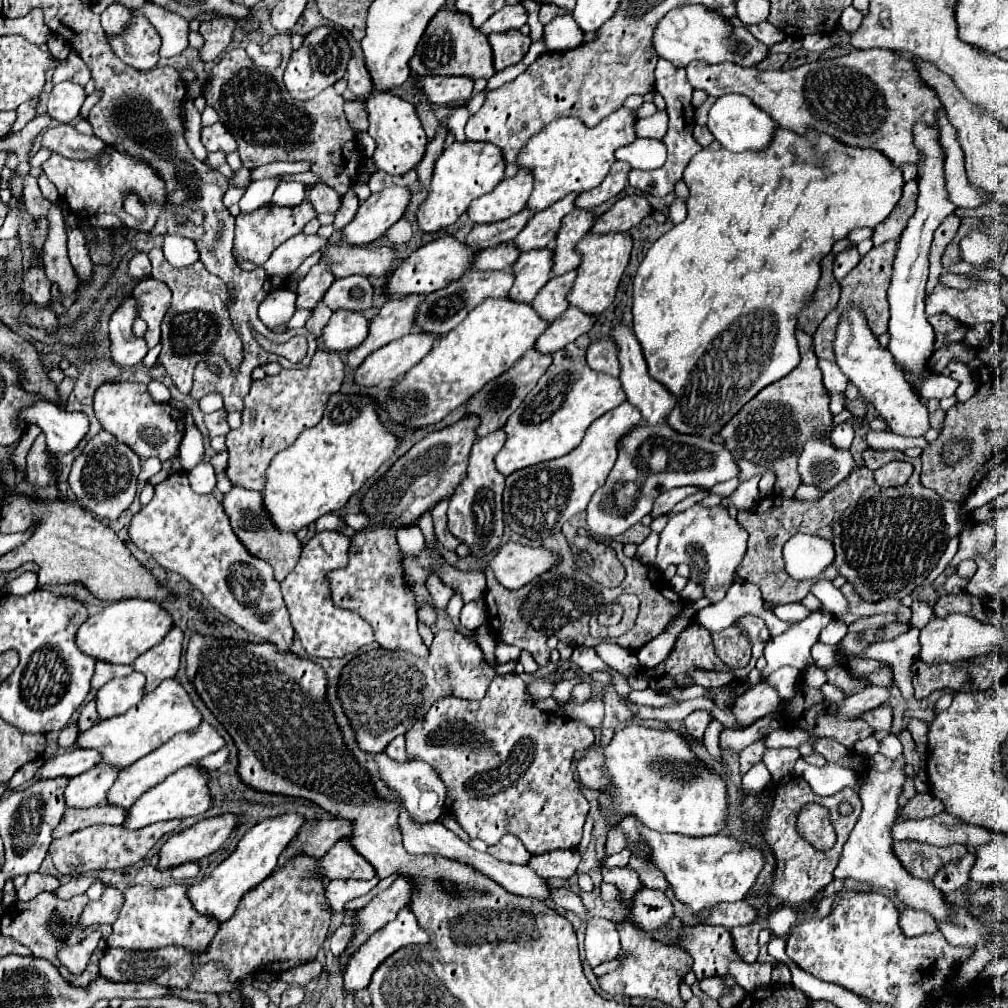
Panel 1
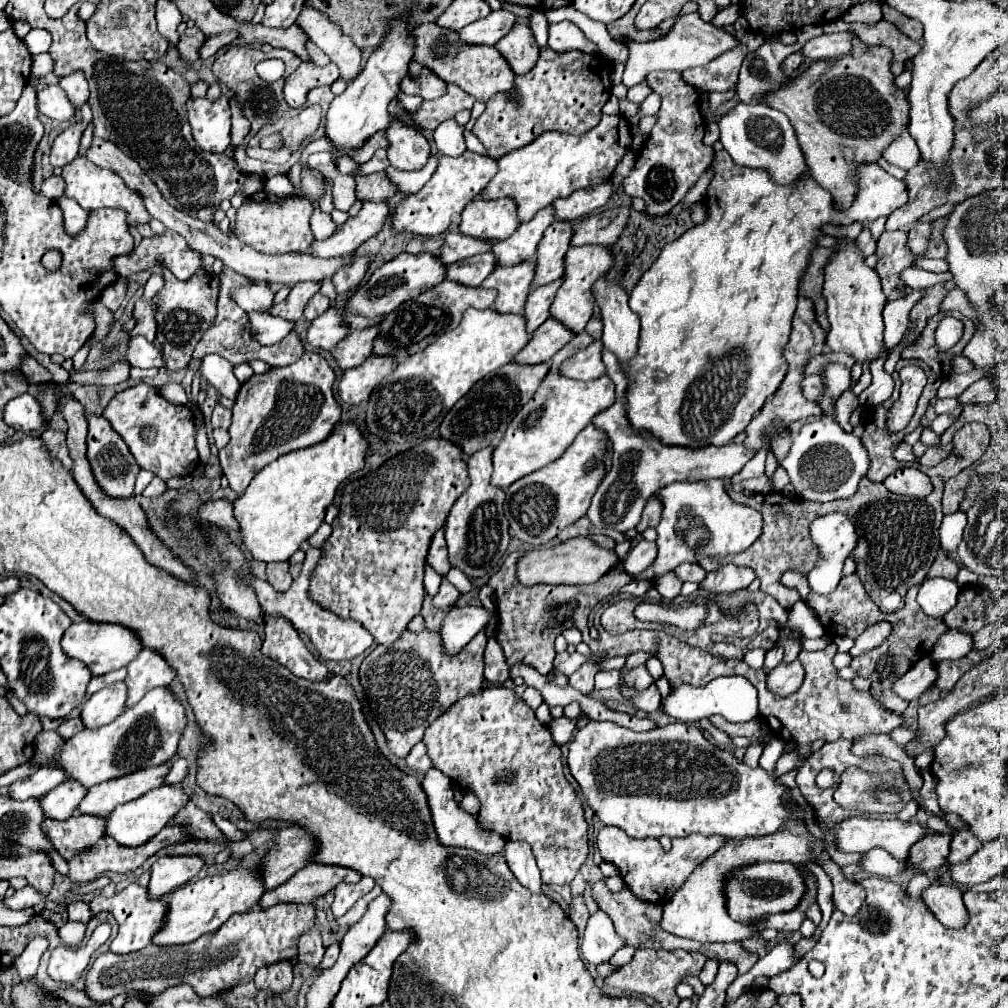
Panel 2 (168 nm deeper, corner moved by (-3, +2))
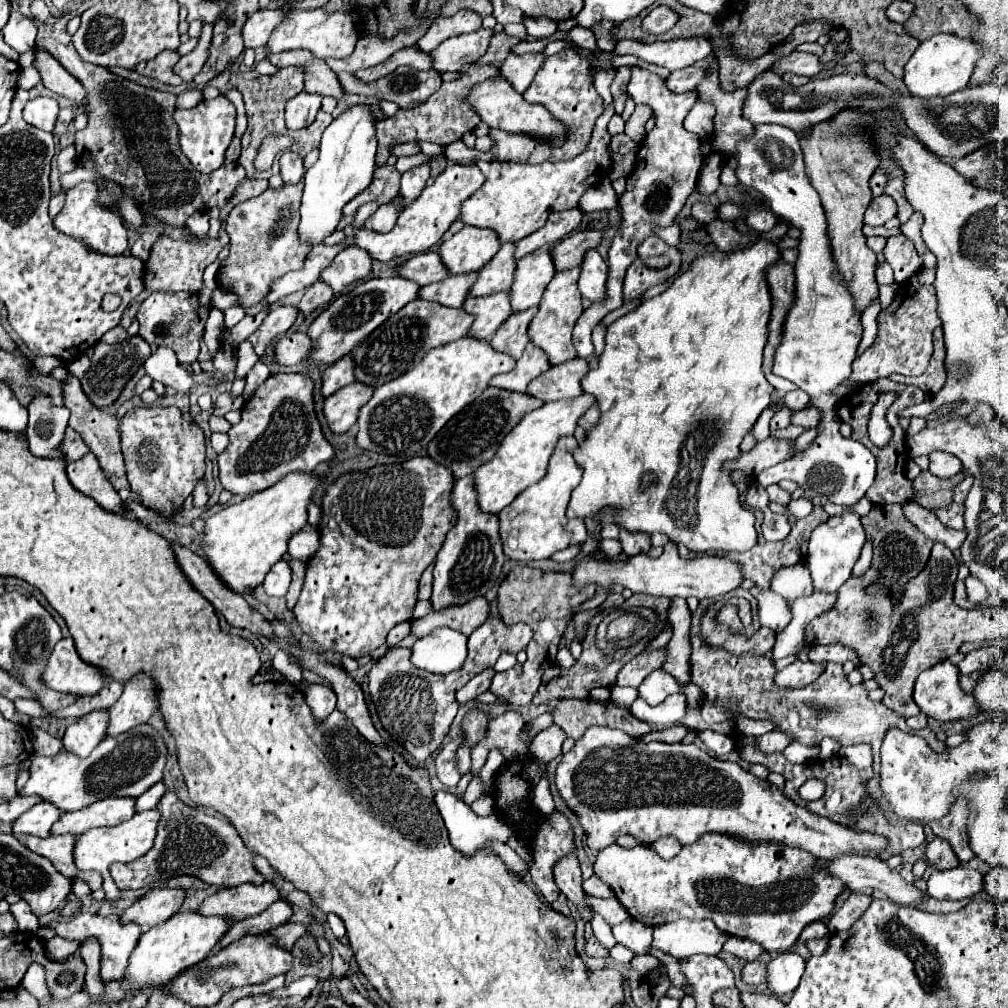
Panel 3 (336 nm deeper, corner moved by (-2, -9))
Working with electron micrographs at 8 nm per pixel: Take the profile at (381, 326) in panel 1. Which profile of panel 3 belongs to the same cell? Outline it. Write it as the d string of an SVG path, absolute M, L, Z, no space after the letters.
M345 355L345 359L339 359L337 363L329 365L325 371L323 371L323 379L321 379L321 389L319 393L323 397L329 397L333 395L335 391L339 391L341 387L349 385L355 381L353 377L353 369L355 369L355 363L349 355Z

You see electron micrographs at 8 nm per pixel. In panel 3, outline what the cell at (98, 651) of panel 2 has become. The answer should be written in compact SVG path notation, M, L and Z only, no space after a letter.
M71 637L61 639L55 645L51 657L47 659L45 671L41 673L41 681L55 691L79 697L93 695L105 685L101 671L81 661Z

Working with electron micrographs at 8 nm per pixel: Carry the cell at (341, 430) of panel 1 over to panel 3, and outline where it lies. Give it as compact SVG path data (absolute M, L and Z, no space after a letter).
M291 473L281 483L275 483L273 487L259 491L237 505L227 505L205 521L201 549L207 557L209 567L223 581L225 587L229 587L233 593L243 595L247 591L255 591L263 583L269 569L287 553L289 537L307 525L307 505L311 503L311 495L317 485L319 485L319 479L313 473Z

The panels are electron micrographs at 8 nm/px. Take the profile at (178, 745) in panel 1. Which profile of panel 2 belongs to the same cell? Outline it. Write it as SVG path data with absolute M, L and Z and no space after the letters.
M168 760L166 764L158 764L158 768L144 768L142 772L132 772L130 776L120 776L118 780L108 780L106 784L96 784L94 788L88 790L86 798L80 802L78 810L84 812L84 814L92 814L92 816L108 816L118 804L126 804L142 794L146 794L148 790L152 788L158 788L160 784L164 784L164 778L166 778L166 772L170 772L170 764L174 762Z

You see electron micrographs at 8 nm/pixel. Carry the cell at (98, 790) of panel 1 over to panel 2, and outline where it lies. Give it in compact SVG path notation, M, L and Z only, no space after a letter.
M72 780L58 784L46 796L42 796L44 814L54 820L70 818L82 802L82 796L86 796L86 790L88 788L82 788L82 784L74 784Z

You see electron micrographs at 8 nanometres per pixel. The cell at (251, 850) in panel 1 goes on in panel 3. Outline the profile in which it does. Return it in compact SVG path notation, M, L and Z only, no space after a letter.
M195 911L175 913L165 923L141 933L141 939L129 957L129 965L123 975L123 987L127 991L143 991L167 985L187 967L201 963L201 959L207 959L227 929L229 923L223 917L203 917Z

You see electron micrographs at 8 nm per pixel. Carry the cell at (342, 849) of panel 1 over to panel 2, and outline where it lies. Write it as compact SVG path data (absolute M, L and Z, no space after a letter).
M310 862L282 886L264 892L260 904L262 908L268 908L278 902L314 902L318 896L332 890L338 882L358 882L360 878L362 874L354 872L352 868Z

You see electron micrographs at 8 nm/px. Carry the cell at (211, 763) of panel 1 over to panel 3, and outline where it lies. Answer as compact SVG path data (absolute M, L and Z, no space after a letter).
M157 783L153 785L149 791L145 791L145 795L141 795L141 799L137 799L137 811L145 811L145 809L155 809L159 799L163 797L165 793L165 785L163 783Z

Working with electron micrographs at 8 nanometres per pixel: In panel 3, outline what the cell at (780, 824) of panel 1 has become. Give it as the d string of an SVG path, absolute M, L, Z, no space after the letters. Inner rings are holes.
M733 733L733 739L735 739L735 751L739 753L739 757L743 761L747 761L750 764L763 763L769 767L769 771L775 771L775 773L783 773L785 777L785 797L793 799L793 803L809 809L811 813L817 813L821 817L829 817L833 819L835 823L845 823L845 827L853 827L857 831L869 831L869 833L877 833L877 835L885 835L887 839L895 839L895 841L907 841L907 849L915 849L919 845L923 845L925 841L925 833L923 833L923 825L921 823L907 823L907 829L905 833L901 831L893 831L893 825L885 819L885 813L881 809L875 807L873 799L867 797L867 791L865 791L865 785L867 781L873 777L873 769L855 769L845 757L833 757L833 759L817 759L817 761L811 761L811 763L803 763L803 765L795 765L795 763L789 763L783 753L763 753L759 747L757 747L757 737L749 737L749 735L741 735L741 733ZM805 779L821 779L825 781L827 785L827 791L823 795L823 801L815 801L815 803L807 803L799 797L797 789L801 787L801 783Z

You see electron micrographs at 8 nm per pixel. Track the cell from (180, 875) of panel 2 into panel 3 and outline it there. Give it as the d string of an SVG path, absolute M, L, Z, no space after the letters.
M151 889L143 899L123 911L121 923L137 923L143 931L151 929L179 911L185 899L183 889Z

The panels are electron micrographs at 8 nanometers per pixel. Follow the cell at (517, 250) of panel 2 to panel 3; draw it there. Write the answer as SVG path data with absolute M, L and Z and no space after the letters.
M503 243L497 255L479 271L475 285L469 289L469 297L483 297L499 291L507 291L515 273L515 243Z

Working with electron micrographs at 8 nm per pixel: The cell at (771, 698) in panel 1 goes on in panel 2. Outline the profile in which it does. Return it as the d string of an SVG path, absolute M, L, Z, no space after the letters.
M796 660L792 664L780 664L780 666L776 666L768 674L766 684L774 692L774 696L790 696L802 684L802 680L804 680L804 668Z

